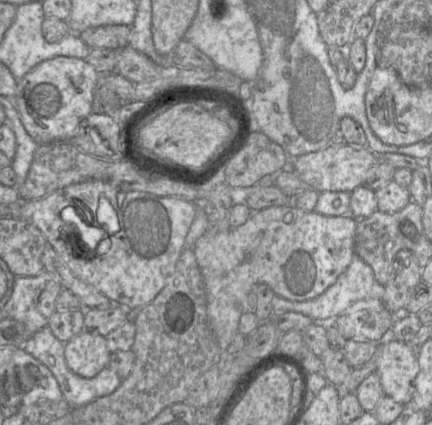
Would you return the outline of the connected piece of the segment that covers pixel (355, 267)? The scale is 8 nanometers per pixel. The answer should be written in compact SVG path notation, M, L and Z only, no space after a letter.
M355 254L348 268L338 276L336 282L319 296L306 301L291 301L275 294L272 300L273 314L293 311L309 316L314 322L328 323L357 301L367 299L383 301L384 293L385 286L376 280L373 269Z

